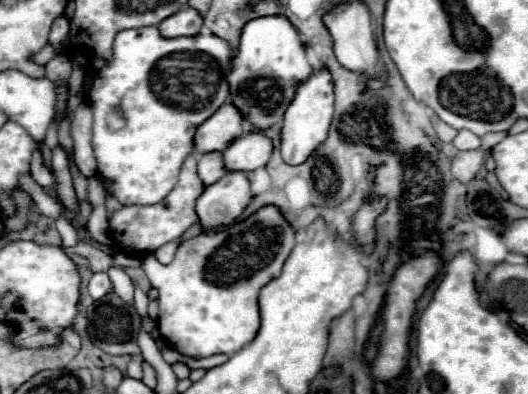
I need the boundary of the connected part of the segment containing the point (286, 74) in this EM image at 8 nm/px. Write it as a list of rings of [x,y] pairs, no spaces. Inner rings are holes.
[[[263,16],[251,20],[243,28],[239,48],[231,58],[227,74],[231,104],[239,110],[243,120],[253,124],[257,130],[267,130],[283,120],[283,112],[295,98],[299,84],[303,84],[311,74],[313,70],[307,62],[299,34],[285,16]]]

